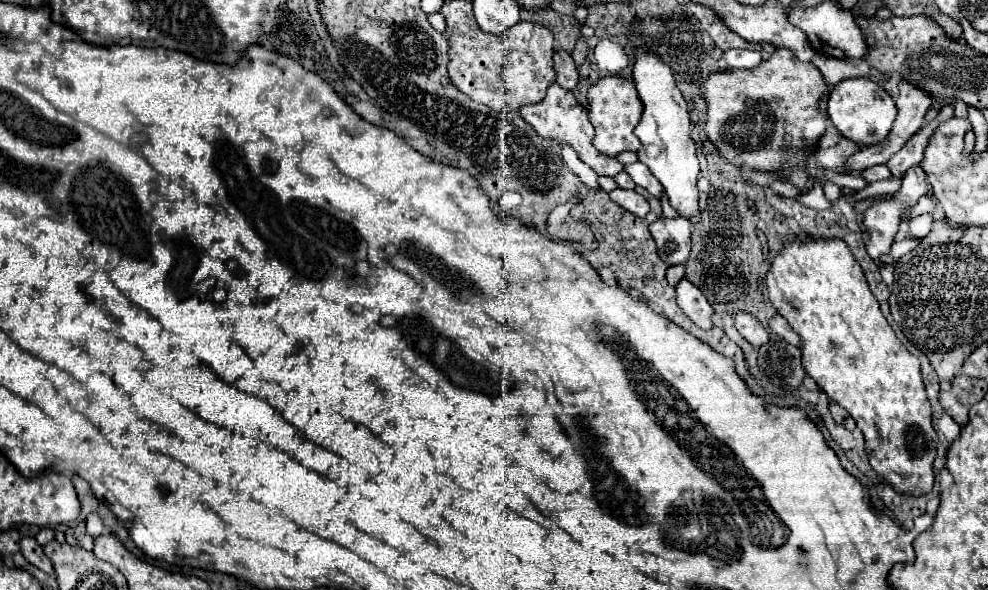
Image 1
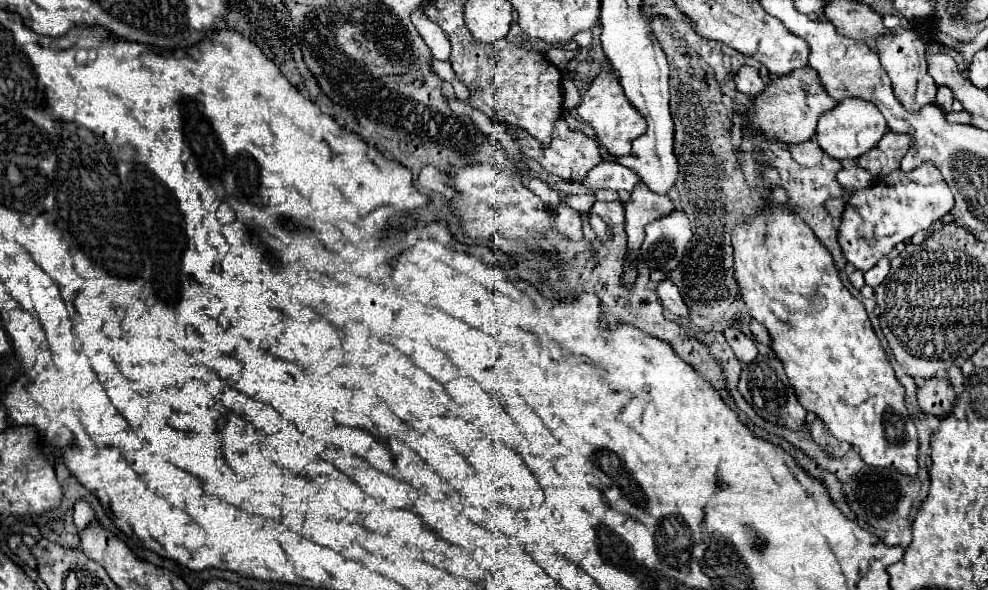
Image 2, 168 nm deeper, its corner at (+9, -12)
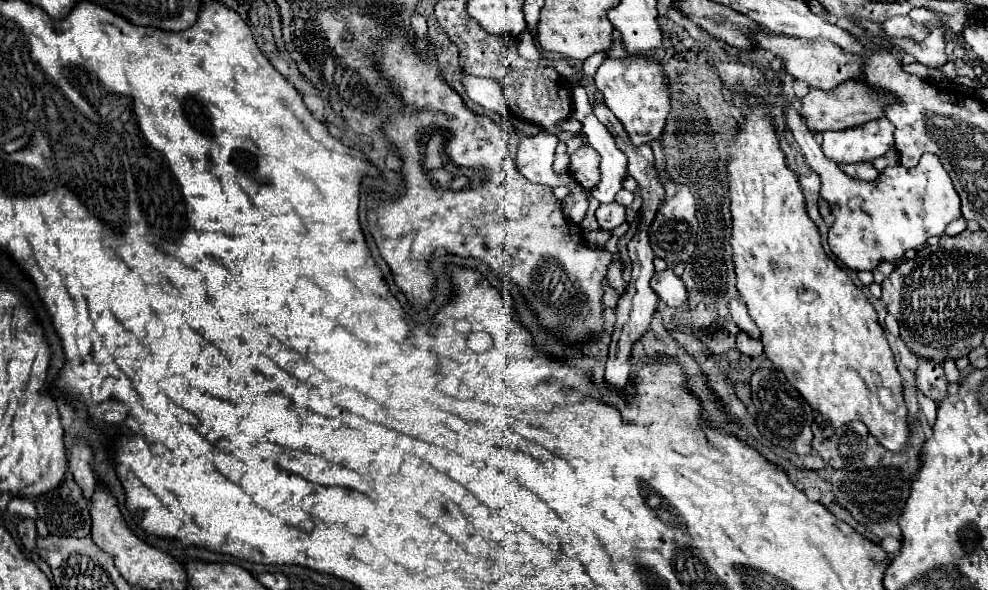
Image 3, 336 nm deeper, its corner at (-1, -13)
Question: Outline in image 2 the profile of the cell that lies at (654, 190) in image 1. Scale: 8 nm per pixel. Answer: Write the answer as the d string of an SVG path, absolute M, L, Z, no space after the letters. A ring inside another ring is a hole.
M602 160L598 166L594 166L594 170L588 172L586 180L582 182L590 192L596 192L596 190L634 190L634 186L638 184L638 176L618 164L618 162L608 162L608 160Z

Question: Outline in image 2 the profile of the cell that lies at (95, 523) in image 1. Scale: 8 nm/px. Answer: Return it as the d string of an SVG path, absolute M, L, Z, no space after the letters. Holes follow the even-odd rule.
M78 500L74 504L74 522L76 522L78 530L84 530L92 520L94 520L94 510L90 508L90 504L84 500Z

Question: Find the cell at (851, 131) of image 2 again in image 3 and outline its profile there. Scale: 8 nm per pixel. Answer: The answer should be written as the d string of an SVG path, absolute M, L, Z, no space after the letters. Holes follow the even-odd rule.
M884 119L862 123L844 131L826 131L822 151L836 163L874 161L894 147L894 125Z

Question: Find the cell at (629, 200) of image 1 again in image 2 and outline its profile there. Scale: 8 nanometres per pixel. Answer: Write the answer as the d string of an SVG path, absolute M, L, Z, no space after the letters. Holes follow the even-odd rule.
M594 202L590 208L592 214L600 216L608 226L622 226L624 224L624 214L622 214L622 204L616 202Z

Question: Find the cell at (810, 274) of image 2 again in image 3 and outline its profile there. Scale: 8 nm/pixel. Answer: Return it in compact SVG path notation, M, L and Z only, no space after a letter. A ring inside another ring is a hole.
M748 97L752 113L746 115L746 123L736 135L736 143L730 147L728 175L730 175L730 207L732 207L732 239L734 271L740 299L746 303L750 317L756 321L766 357L776 369L784 371L792 387L808 401L808 405L820 411L832 427L844 427L852 421L862 421L870 435L892 453L908 447L910 427L908 409L902 393L902 377L894 363L884 329L878 323L876 309L862 293L860 287L850 283L846 271L842 271L824 251L820 243L820 231L806 213L804 195L800 191L796 175L786 167L784 153L778 147L772 123L756 97Z

